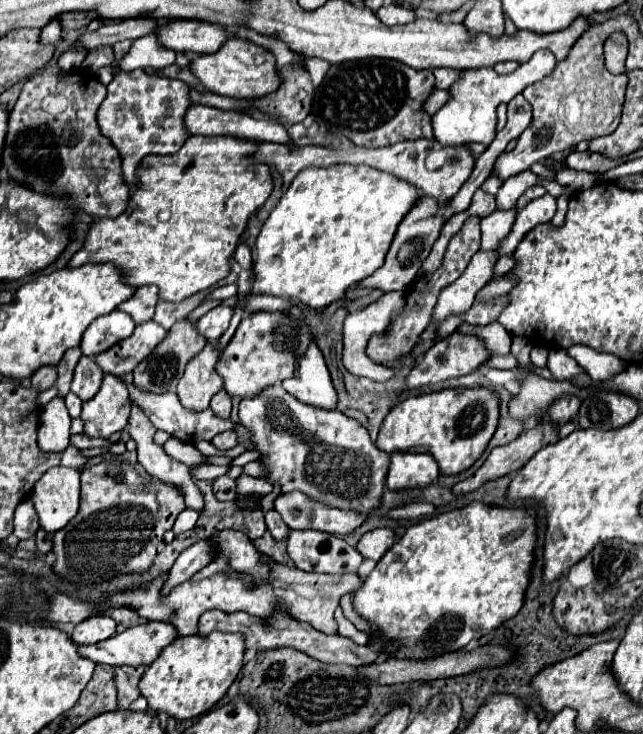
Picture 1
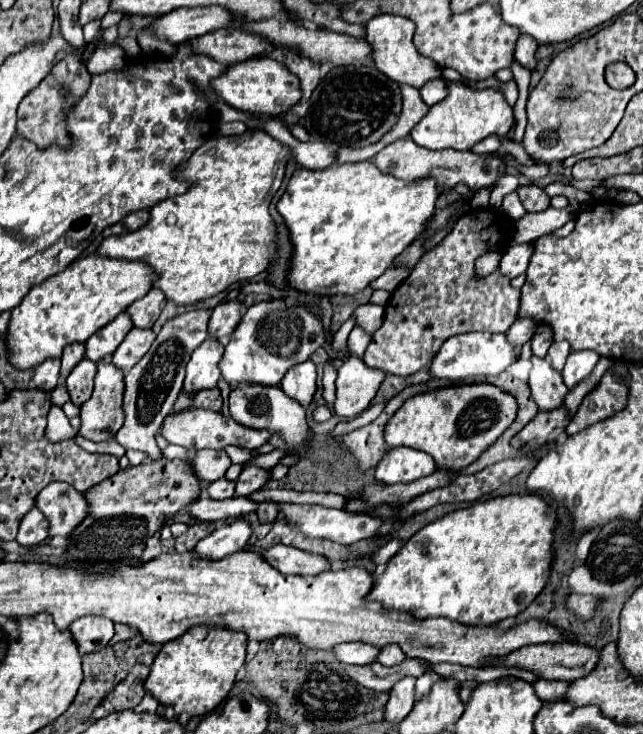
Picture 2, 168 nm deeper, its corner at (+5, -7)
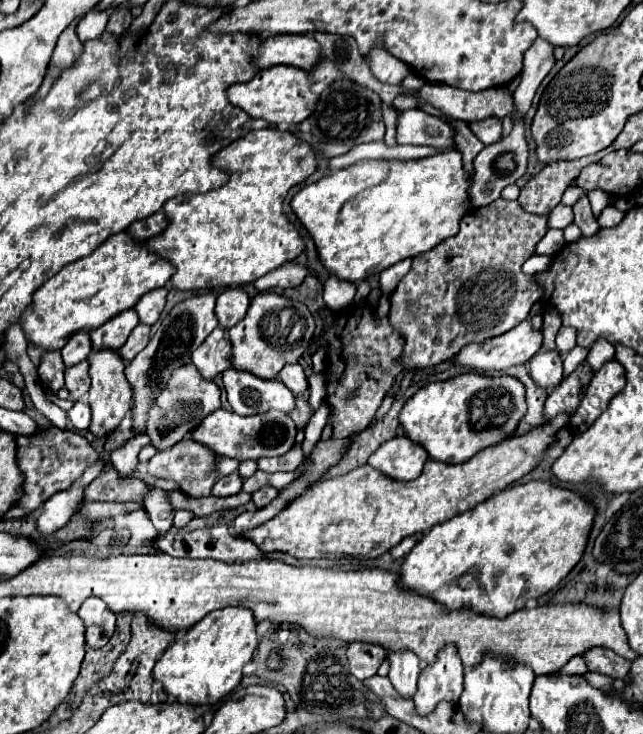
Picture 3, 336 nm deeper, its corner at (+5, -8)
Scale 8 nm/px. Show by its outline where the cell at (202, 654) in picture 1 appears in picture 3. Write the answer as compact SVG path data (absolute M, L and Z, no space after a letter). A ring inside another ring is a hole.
M217 609L175 637L175 641L157 661L153 677L161 681L163 689L179 703L215 705L241 683L243 665L253 659L257 643L257 623L251 609Z

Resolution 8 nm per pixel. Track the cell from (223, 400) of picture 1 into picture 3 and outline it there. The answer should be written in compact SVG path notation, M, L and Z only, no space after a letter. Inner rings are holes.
M187 363L179 369L175 369L175 373L171 375L171 379L165 383L165 387L161 389L161 393L155 399L155 405L149 409L149 419L145 425L145 433L151 439L151 443L163 451L169 449L171 445L179 443L185 435L187 435L187 423L191 425L191 429L195 429L209 413L217 411L221 407L221 391L219 387L205 379L193 363Z

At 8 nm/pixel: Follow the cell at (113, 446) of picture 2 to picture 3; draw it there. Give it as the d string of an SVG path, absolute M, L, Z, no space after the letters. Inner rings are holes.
M137 435L111 453L111 461L115 463L119 477L131 477L135 473L135 469L139 465L137 455L139 455L141 447L148 444L150 444L150 439L147 439L145 435Z

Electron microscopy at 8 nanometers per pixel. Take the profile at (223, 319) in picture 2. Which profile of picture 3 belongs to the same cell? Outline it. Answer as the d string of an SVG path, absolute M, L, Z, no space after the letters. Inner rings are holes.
M225 289L223 293L217 295L217 319L219 325L223 325L225 329L231 329L233 325L237 325L243 315L247 313L249 307L249 295L243 289Z

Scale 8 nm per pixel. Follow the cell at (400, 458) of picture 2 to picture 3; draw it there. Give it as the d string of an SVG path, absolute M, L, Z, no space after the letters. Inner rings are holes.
M393 437L385 441L371 457L369 465L375 469L381 469L385 475L399 479L399 481L411 481L419 477L425 461L429 459L427 451L413 443L409 437Z

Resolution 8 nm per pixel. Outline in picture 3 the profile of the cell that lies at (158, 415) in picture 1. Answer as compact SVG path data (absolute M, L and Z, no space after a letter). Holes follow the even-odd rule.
M219 409L219 411L211 413L199 425L199 429L195 429L195 433L191 433L191 437L195 441L207 445L217 455L221 455L221 457L237 457L239 461L283 455L293 447L295 435L297 435L297 427L295 427L291 415L283 413L283 411L275 411L275 409L267 411L267 413L259 413L259 415L249 415L249 417L241 417L241 415L233 413L233 411ZM265 423L267 423L267 431L265 431Z

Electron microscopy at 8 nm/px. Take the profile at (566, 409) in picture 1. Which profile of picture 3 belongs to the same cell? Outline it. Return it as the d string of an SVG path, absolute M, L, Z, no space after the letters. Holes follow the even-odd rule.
M543 349L535 353L535 357L529 361L529 373L537 385L547 391L553 391L563 379L563 357L557 349Z

